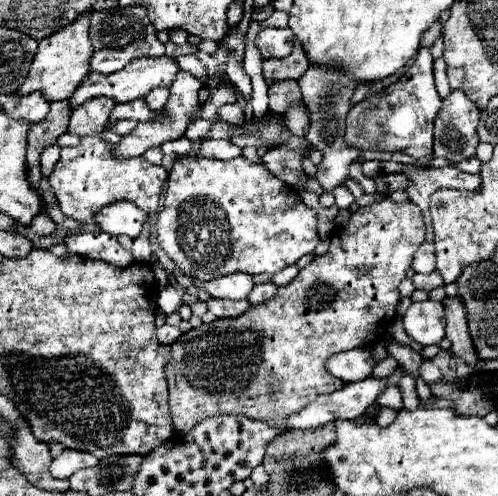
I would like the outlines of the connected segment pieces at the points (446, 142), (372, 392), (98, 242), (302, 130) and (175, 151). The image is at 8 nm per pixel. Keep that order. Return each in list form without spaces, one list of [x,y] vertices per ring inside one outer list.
[[[460,89],[444,97],[434,121],[434,155],[450,163],[472,157],[478,147],[478,117],[480,111]]]
[[[366,377],[364,381],[346,383],[332,395],[318,397],[300,413],[288,419],[288,429],[310,429],[322,427],[336,419],[358,419],[366,413],[370,405],[378,401],[378,397],[388,387],[384,377]]]
[[[74,231],[66,235],[66,247],[88,259],[104,259],[106,263],[128,267],[134,263],[132,251],[124,249],[116,237],[102,231]]]
[[[290,107],[286,111],[286,123],[288,123],[290,133],[294,133],[294,135],[306,135],[310,119],[308,119],[308,113],[302,111],[300,107]]]
[[[182,137],[182,139],[176,141],[168,141],[160,147],[163,154],[175,156],[190,155],[191,151],[193,152],[193,144],[186,137]]]

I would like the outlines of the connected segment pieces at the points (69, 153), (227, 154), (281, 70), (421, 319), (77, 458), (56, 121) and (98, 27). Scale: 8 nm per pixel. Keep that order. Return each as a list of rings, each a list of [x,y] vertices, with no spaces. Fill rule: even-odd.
[[[136,99],[136,101],[128,101],[124,105],[116,105],[112,109],[112,121],[108,121],[108,125],[104,127],[102,133],[96,133],[92,137],[82,137],[80,143],[74,147],[62,147],[60,159],[46,179],[52,187],[64,215],[72,217],[78,223],[92,223],[92,215],[102,205],[108,205],[108,203],[118,201],[118,199],[126,199],[146,213],[156,211],[158,197],[160,197],[162,185],[166,183],[168,171],[160,165],[144,161],[142,157],[136,157],[136,159],[114,157],[112,145],[104,139],[104,135],[122,119],[132,119],[138,122],[151,121],[160,117],[160,113],[162,110],[152,111],[148,109],[144,99]]]
[[[202,139],[202,147],[198,157],[216,158],[216,159],[234,159],[240,155],[240,147],[236,147],[228,139]]]
[[[296,41],[296,47],[288,57],[264,61],[264,79],[266,81],[298,79],[308,67],[310,67],[308,57],[304,57],[304,49],[300,49],[300,41]]]
[[[436,301],[412,303],[402,317],[406,333],[420,345],[438,345],[444,339],[444,307]]]
[[[64,449],[60,453],[60,457],[56,457],[52,461],[50,473],[58,479],[66,479],[66,477],[72,477],[72,473],[76,473],[78,469],[94,467],[94,465],[98,465],[98,459],[92,457],[90,453],[76,451],[76,449]]]
[[[54,101],[50,105],[48,119],[40,121],[40,125],[32,125],[28,131],[28,175],[36,191],[40,181],[40,151],[44,145],[54,143],[62,133],[66,133],[70,113],[72,109],[68,109],[68,101]]]
[[[140,5],[130,7],[112,7],[106,11],[92,11],[92,23],[90,23],[90,39],[94,45],[92,55],[92,71],[98,73],[114,73],[126,67],[130,61],[146,55],[164,55],[164,43],[158,41],[156,29],[148,21],[146,9]]]

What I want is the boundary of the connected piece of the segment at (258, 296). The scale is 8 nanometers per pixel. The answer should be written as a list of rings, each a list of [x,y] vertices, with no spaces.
[[[274,283],[254,285],[254,289],[252,289],[252,293],[250,293],[250,301],[252,301],[252,305],[254,305],[254,303],[262,303],[262,301],[266,301],[266,299],[272,299],[272,297],[276,295],[276,291],[278,291],[278,287],[276,287]]]

